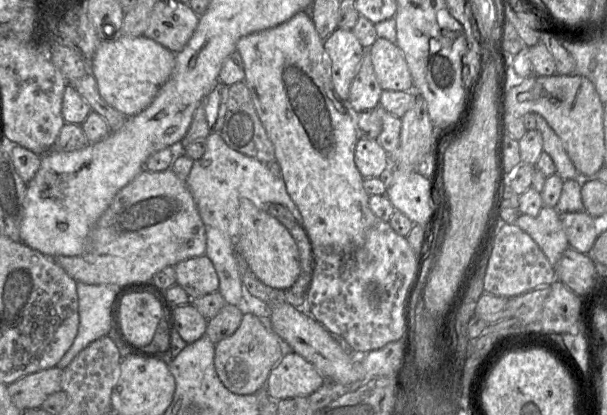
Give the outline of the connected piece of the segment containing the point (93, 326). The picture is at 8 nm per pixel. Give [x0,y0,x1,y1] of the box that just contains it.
[56,282,115,370]

